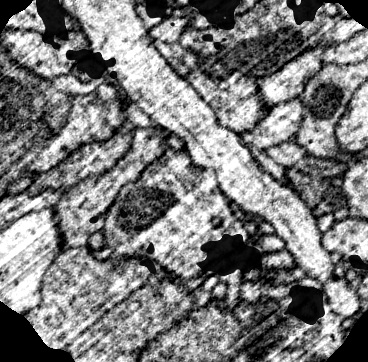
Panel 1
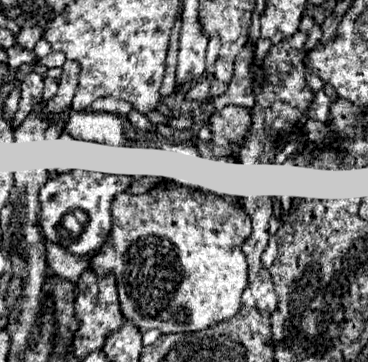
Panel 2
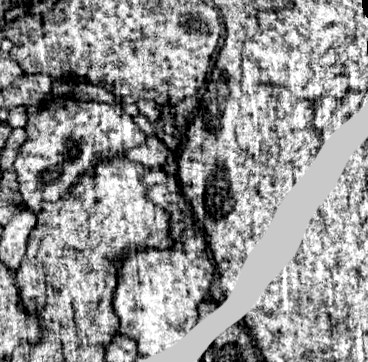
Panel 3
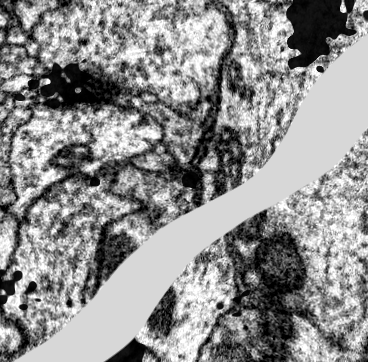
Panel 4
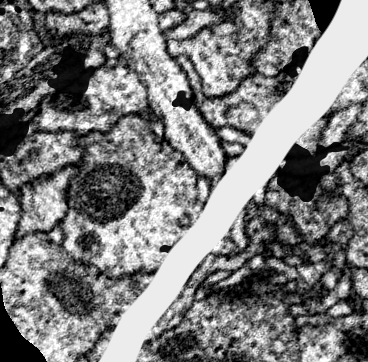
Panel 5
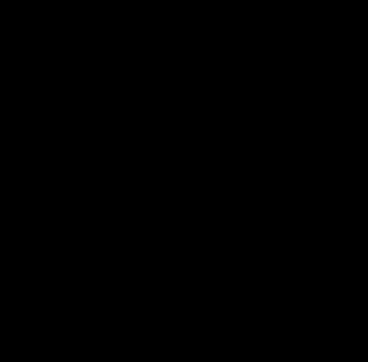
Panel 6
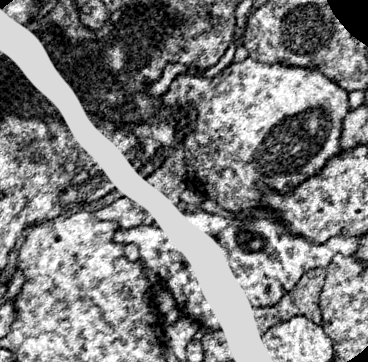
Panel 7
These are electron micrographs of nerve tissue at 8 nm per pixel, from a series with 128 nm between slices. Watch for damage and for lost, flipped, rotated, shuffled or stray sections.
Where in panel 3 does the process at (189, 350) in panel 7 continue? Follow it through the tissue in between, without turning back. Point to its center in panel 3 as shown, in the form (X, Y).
(18, 119)

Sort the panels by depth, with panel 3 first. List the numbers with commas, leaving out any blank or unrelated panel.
3, 4, 7, 2, 5, 1

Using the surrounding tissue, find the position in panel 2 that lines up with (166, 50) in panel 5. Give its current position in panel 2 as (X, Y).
(80, 101)

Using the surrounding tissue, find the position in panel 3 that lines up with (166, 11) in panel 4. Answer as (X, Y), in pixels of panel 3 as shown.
(156, 16)

